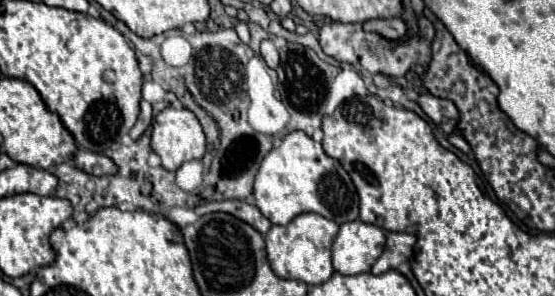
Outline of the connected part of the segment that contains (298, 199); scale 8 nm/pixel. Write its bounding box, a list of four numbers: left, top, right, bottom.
[253,131,359,225]

